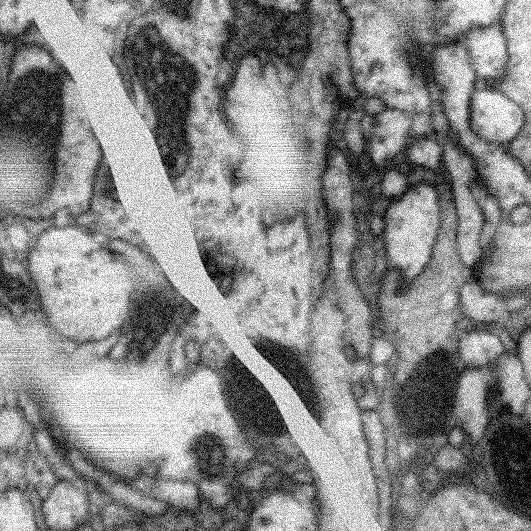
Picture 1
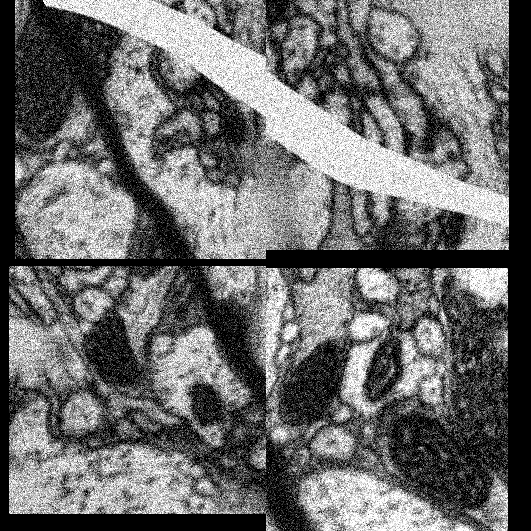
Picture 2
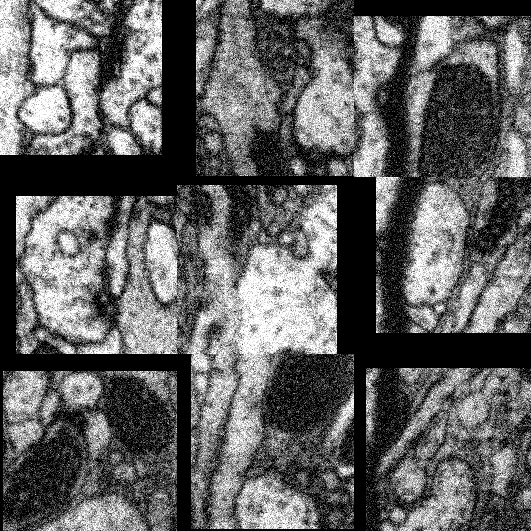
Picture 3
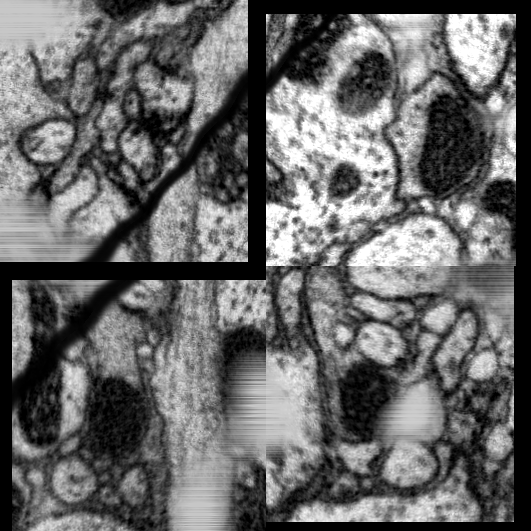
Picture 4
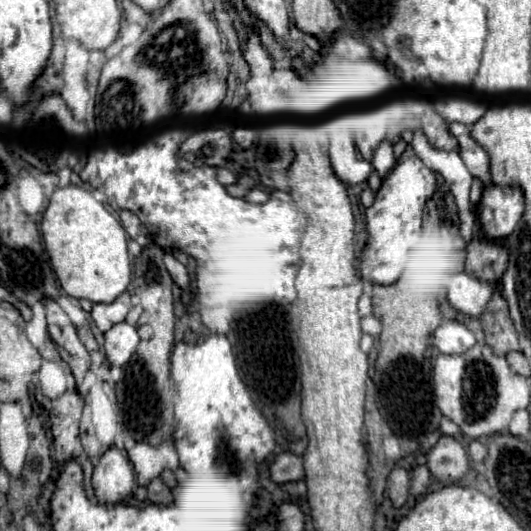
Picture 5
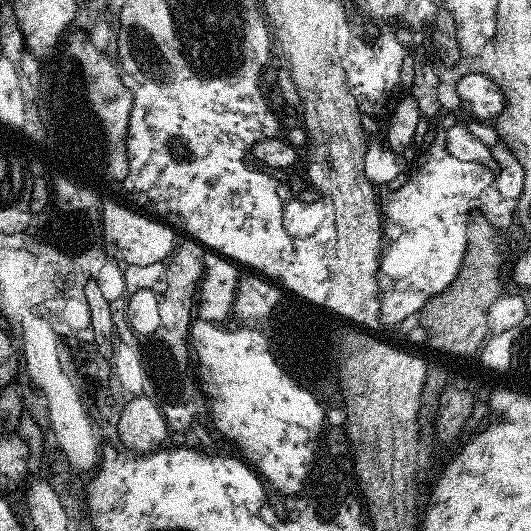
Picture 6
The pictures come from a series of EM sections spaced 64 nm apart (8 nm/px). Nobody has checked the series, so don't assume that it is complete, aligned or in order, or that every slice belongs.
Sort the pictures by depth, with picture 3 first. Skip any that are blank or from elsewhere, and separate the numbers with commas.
3, 1, 2, 5, 4, 6

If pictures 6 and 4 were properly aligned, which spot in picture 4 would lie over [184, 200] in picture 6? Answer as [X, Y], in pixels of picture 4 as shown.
[328, 234]

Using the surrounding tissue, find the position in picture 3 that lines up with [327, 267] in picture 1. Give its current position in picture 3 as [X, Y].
[216, 284]

